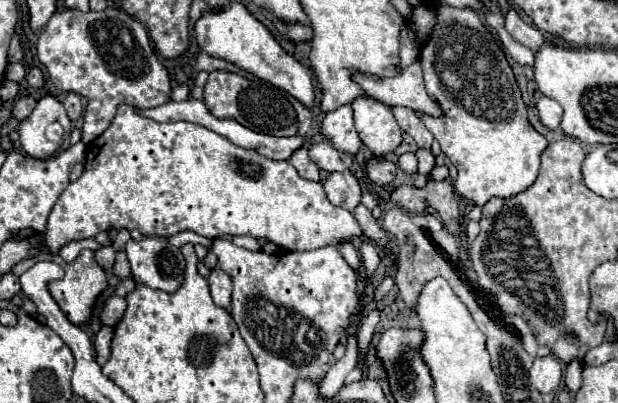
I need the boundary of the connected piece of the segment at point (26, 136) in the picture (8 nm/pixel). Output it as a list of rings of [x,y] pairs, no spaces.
[[[44,94],[36,102],[34,112],[20,122],[20,144],[28,156],[48,158],[60,150],[70,130],[72,122],[64,104],[56,96]]]

